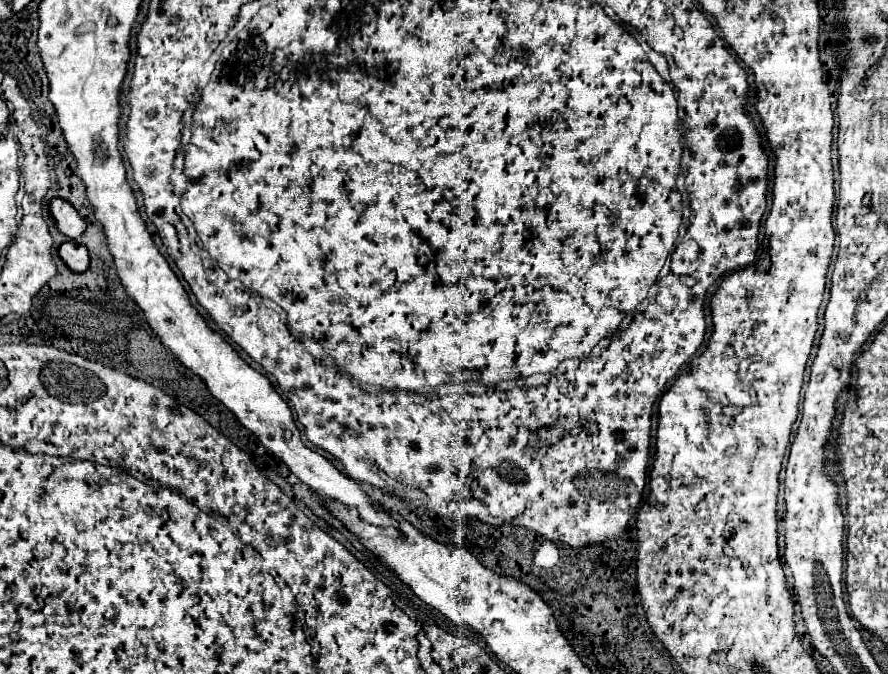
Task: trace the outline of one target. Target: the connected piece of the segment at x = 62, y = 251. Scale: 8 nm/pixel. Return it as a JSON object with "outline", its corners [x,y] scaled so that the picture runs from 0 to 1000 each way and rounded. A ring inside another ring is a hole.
{"outline":[[[82,356],[73,359],[66,368],[66,380],[87,407],[91,407],[91,404],[96,404],[100,398],[100,374],[98,374],[98,368],[93,362],[87,362]]]}

